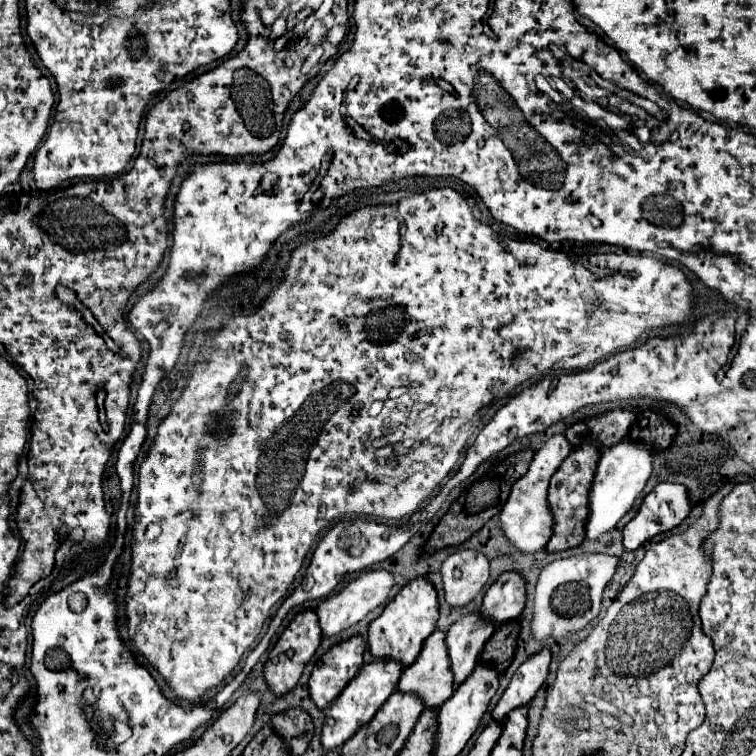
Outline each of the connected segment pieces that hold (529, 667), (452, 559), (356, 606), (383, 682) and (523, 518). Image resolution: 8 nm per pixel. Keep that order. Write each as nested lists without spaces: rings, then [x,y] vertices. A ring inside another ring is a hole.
[[[549,649],[539,651],[537,655],[529,657],[515,673],[515,677],[511,679],[509,687],[503,691],[497,707],[493,709],[493,721],[503,721],[509,711],[513,711],[515,707],[523,707],[529,705],[529,701],[535,697],[537,689],[543,685],[543,681],[547,679],[547,669],[551,663],[551,653]]]
[[[457,551],[443,561],[445,601],[451,607],[463,607],[485,587],[489,579],[489,561],[477,551]]]
[[[379,569],[379,571],[367,571],[361,577],[357,577],[355,581],[351,581],[339,593],[335,593],[335,595],[327,597],[325,601],[321,601],[319,607],[317,607],[317,617],[319,617],[319,627],[323,631],[323,637],[339,635],[341,631],[357,625],[373,609],[377,609],[379,605],[385,603],[391,587],[393,587],[393,575],[389,571],[383,571],[383,569]]]
[[[371,659],[361,667],[361,671],[353,677],[353,681],[343,689],[343,693],[325,711],[325,717],[333,719],[333,725],[321,731],[321,745],[327,751],[339,749],[349,737],[353,737],[363,725],[367,725],[373,719],[377,709],[395,691],[401,669],[403,667],[399,667],[399,663],[395,663],[393,659]]]
[[[553,435],[531,459],[529,471],[515,481],[511,495],[507,497],[507,503],[503,505],[499,513],[499,523],[503,529],[503,535],[521,553],[535,553],[543,549],[551,537],[551,527],[553,527],[553,517],[547,505],[547,487],[551,475],[559,469],[563,459],[571,453],[571,445],[565,439],[565,435]]]

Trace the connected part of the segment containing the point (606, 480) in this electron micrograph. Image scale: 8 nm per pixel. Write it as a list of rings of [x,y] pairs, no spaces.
[[[623,439],[619,445],[609,447],[607,451],[601,451],[601,459],[597,463],[595,479],[589,489],[589,517],[585,523],[585,539],[595,541],[601,535],[609,533],[617,521],[631,509],[633,501],[643,491],[649,475],[651,475],[651,463],[655,453],[647,449],[645,445],[631,443]]]

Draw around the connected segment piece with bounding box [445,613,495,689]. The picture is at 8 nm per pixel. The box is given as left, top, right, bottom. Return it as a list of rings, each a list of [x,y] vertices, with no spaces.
[[[477,613],[465,615],[449,627],[445,643],[453,671],[453,689],[457,689],[471,675],[477,655],[493,631],[495,627],[483,621]]]

